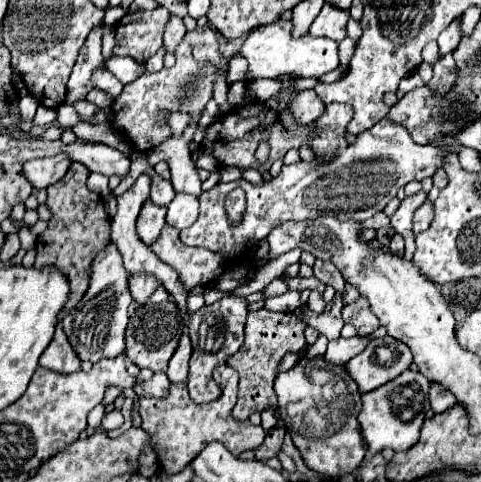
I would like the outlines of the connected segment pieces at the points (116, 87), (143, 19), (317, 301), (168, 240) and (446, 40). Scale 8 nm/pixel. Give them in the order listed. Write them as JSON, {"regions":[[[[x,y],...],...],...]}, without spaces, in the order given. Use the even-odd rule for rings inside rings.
{"regions":[[[[98,68],[98,72],[94,72],[92,80],[94,80],[96,88],[100,88],[112,96],[118,96],[122,92],[122,84],[106,68]]],[[[165,7],[154,10],[138,11],[126,24],[116,24],[116,50],[118,56],[130,56],[138,64],[144,64],[162,48],[162,32],[169,19]],[[155,15],[155,16],[154,16]],[[157,15],[157,16],[156,16]],[[162,15],[162,24],[158,22]]],[[[310,292],[308,302],[306,304],[311,310],[316,310],[318,314],[321,314],[326,307],[326,302],[323,300],[323,296],[319,292]]],[[[164,224],[160,236],[150,246],[154,254],[178,272],[180,282],[190,290],[214,282],[222,270],[222,256],[206,248],[190,248],[179,237],[179,230]]],[[[458,16],[458,20],[454,24],[450,24],[448,28],[444,28],[444,32],[438,36],[438,46],[440,46],[440,56],[454,52],[458,42],[460,42],[460,24],[462,24],[462,16]]]]}

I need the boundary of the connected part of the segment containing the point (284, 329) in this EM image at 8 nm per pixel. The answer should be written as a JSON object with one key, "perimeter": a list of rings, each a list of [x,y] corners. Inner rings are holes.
{"perimeter":[[[260,308],[248,314],[246,320],[246,340],[242,348],[228,358],[228,366],[232,366],[240,374],[240,390],[238,404],[232,408],[232,416],[236,420],[248,420],[250,414],[262,412],[268,406],[276,406],[276,394],[272,390],[276,378],[276,366],[286,352],[300,352],[304,348],[304,322],[288,312],[270,312]]]}

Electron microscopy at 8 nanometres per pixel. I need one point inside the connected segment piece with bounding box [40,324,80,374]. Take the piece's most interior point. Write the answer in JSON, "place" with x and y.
{"place":[59,357]}

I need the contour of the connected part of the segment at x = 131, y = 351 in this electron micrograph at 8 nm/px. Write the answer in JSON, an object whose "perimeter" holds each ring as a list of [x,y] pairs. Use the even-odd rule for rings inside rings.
{"perimeter":[[[172,300],[152,306],[138,306],[132,312],[126,328],[126,354],[138,368],[150,368],[152,372],[166,372],[168,360],[176,352],[182,332],[184,332],[184,320]]]}

